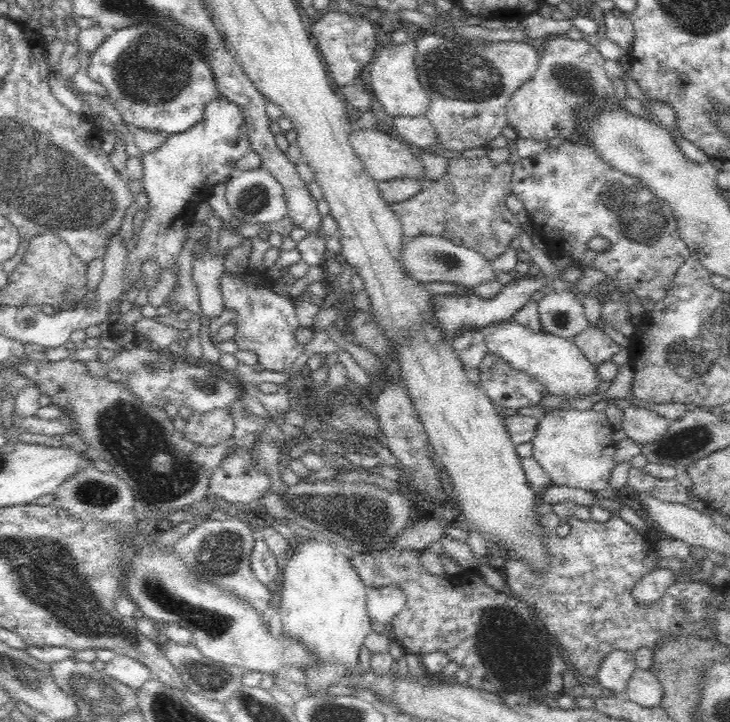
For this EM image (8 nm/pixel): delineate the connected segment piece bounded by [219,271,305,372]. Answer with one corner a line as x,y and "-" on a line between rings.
225,271
220,277
219,287
224,299
224,310
235,310
233,322
236,334
232,340
239,350
252,350
258,356
258,363
264,371
283,372
292,368
293,363
304,352
305,345
298,343
294,334
301,327
297,319
293,300
278,296
271,284
259,282
248,285
244,279
246,274
228,274

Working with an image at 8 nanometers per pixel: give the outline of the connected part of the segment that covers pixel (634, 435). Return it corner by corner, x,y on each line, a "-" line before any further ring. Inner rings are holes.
621,404
623,417
621,435
634,440
636,444
650,444
660,439
671,421
655,411
632,404

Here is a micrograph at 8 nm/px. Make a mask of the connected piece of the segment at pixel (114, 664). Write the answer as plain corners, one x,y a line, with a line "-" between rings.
116,655
111,661
105,663
104,673
133,689
139,689
151,674
139,660
126,655

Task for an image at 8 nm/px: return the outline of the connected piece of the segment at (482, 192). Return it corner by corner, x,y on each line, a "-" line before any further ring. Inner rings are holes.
451,155
448,164
439,181
427,185
410,200
390,205
400,221
403,240
434,234
451,240
456,246
475,250
489,261
502,256
522,231
518,219
505,203
505,198
512,194
513,165
494,164
487,155
473,159

